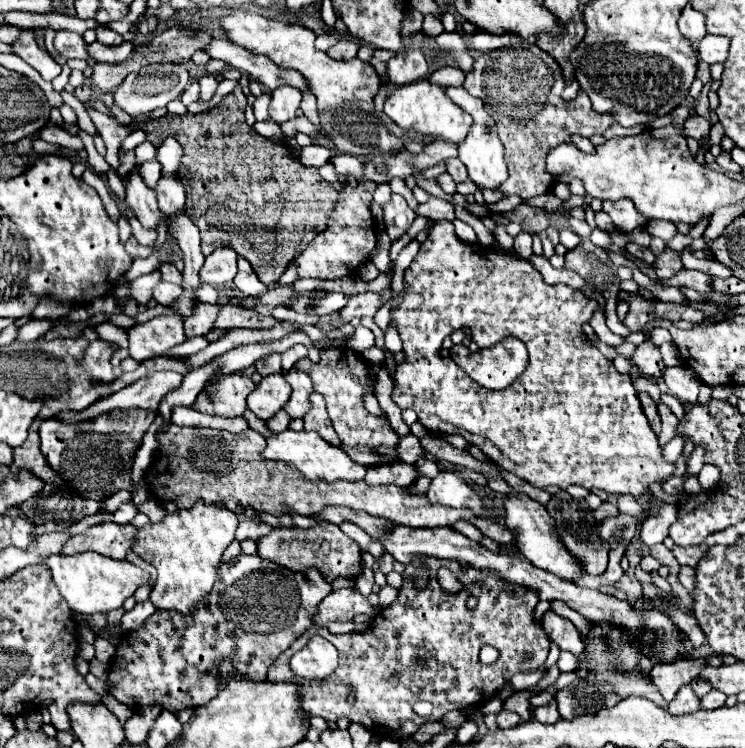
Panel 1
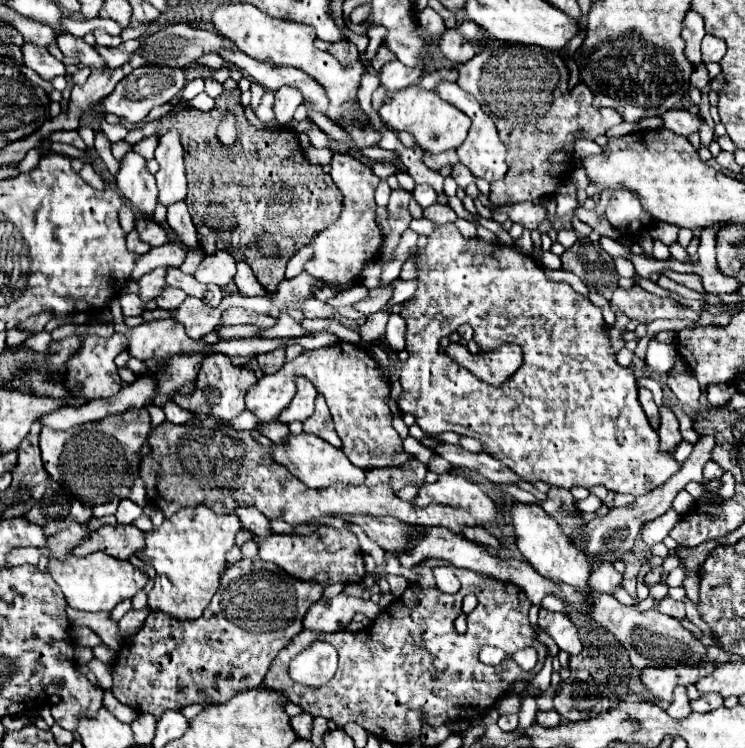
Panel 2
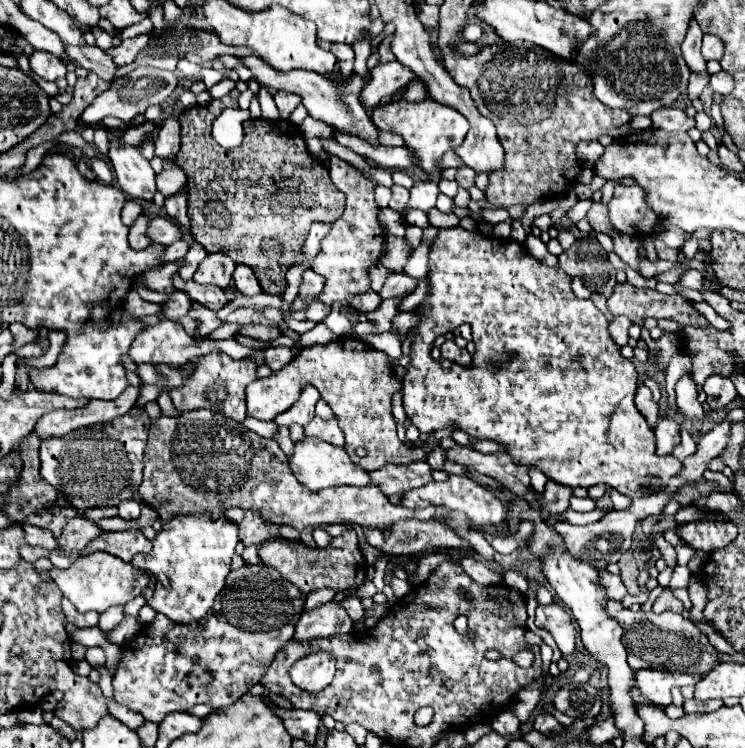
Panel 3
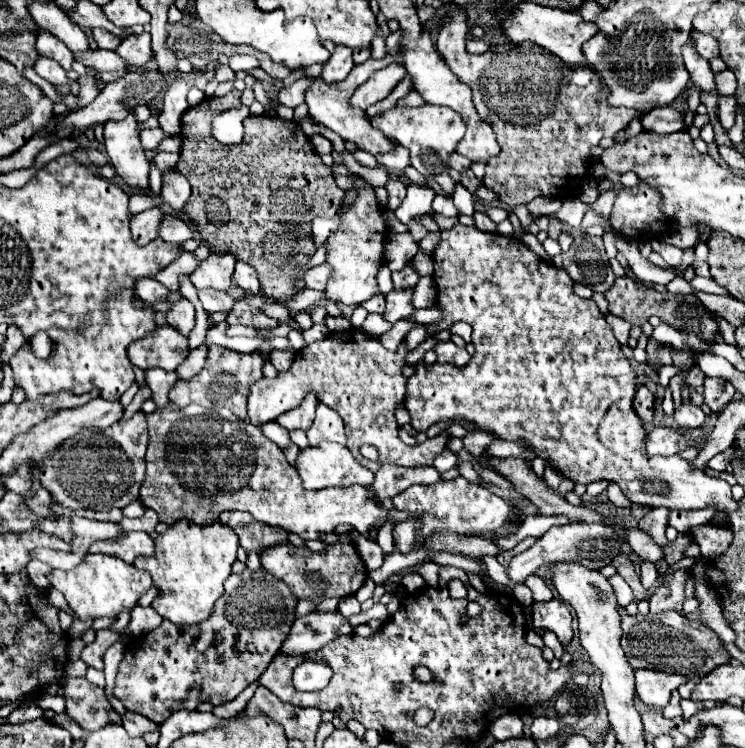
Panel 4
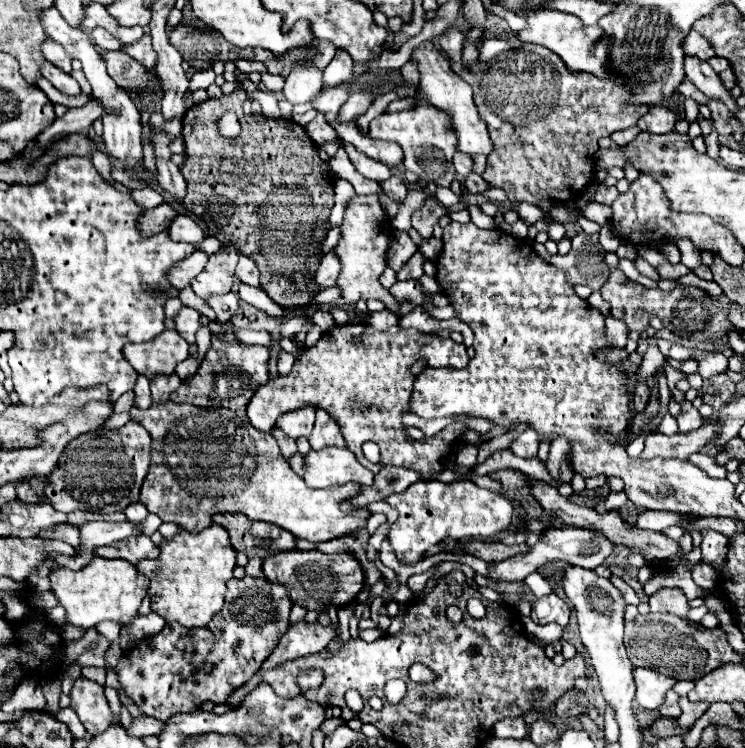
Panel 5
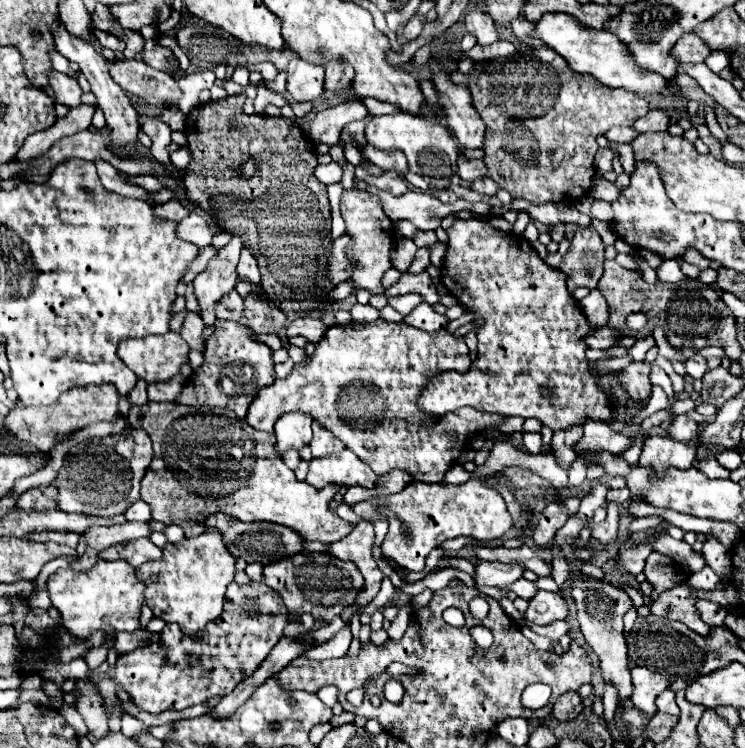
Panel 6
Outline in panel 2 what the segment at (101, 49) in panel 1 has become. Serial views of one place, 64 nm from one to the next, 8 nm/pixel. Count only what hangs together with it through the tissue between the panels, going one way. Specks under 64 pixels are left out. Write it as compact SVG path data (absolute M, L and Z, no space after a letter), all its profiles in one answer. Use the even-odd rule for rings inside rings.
M128 40L116 48L102 48L102 46L98 46L98 48L100 48L100 56L104 56L104 60L108 60L110 68L120 68L130 60L130 56L140 48L140 44L142 44L142 40Z

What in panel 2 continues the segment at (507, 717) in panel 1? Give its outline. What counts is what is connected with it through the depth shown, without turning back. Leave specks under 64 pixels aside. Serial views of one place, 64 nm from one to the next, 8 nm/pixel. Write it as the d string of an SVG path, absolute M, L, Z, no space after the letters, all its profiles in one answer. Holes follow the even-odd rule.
M502 714L502 716L498 718L498 726L500 726L500 730L504 730L504 732L512 732L512 730L516 730L516 726L518 726L518 716L516 716L516 714Z

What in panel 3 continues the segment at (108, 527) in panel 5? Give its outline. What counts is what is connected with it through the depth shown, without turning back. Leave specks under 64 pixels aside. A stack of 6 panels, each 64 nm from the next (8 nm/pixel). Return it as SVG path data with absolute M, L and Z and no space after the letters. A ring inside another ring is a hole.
M76 516L76 518L68 520L68 524L66 524L64 532L62 532L62 538L58 538L58 540L60 540L60 546L64 548L64 552L68 556L72 556L72 554L80 556L80 552L84 550L84 546L90 540L98 538L102 532L104 530L98 524L94 524L94 522L86 520L86 518L78 518Z

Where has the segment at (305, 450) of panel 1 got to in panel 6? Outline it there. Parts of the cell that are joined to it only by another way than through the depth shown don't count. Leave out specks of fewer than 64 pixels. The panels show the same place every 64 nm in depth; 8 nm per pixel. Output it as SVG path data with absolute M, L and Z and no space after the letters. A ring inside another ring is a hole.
M344 450L336 456L312 458L306 482L314 488L324 488L334 484L338 488L362 486L362 488L376 488L378 474L372 468L356 458L350 450Z

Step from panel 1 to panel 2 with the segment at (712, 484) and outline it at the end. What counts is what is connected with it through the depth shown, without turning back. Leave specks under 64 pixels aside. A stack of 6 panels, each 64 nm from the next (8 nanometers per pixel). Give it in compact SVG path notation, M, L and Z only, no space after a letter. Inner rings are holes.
M712 460L708 461L703 469L703 476L706 482L705 484L703 484L704 489L707 488L708 486L707 483L709 483L711 480L720 479L721 475L723 474L722 472L723 470L720 468L720 466L717 463L715 463Z

